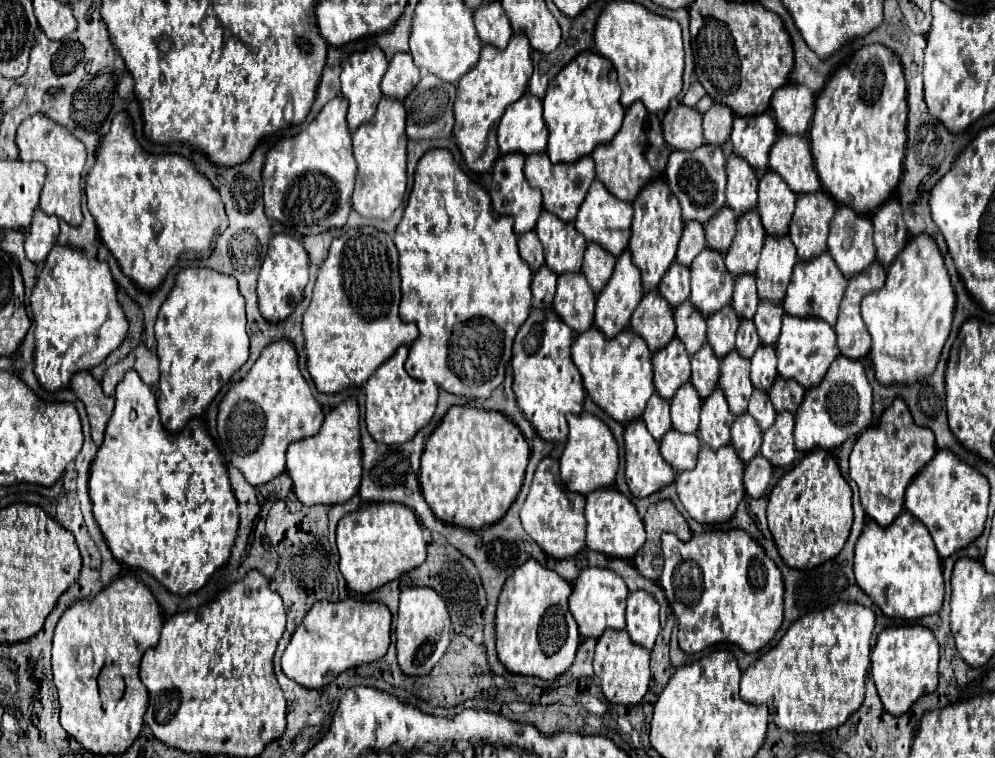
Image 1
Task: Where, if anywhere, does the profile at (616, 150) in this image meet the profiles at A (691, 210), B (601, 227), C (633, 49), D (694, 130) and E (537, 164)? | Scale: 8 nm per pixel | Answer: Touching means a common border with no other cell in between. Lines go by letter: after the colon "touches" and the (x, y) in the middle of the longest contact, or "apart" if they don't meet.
A: touches (666, 162)
B: touches (612, 192)
C: touches (643, 106)
D: touches (662, 135)
E: touches (594, 165)

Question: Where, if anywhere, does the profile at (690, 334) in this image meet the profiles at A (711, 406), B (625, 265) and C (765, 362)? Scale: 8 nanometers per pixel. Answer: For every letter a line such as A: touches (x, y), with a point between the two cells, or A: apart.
A: apart
B: apart
C: apart

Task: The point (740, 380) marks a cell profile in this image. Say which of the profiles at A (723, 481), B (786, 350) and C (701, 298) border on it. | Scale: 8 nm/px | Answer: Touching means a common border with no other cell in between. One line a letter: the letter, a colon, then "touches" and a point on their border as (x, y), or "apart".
A: apart
B: apart
C: apart

